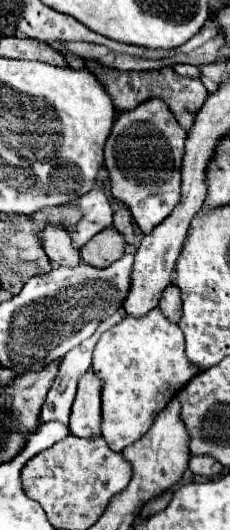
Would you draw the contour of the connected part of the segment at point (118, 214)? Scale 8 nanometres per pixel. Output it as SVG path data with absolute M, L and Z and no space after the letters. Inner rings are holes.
M121 207L115 211L113 215L113 229L119 229L119 233L125 237L127 245L133 249L133 243L135 243L135 231L133 231L133 221L131 221L131 213Z

